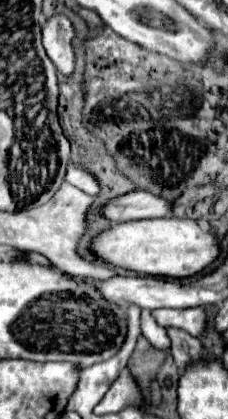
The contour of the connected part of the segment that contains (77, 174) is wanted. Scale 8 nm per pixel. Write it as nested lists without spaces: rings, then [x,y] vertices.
[[[70,166],[70,168],[68,168],[66,182],[74,184],[76,188],[84,190],[84,192],[86,192],[86,194],[90,194],[90,196],[98,194],[98,190],[100,190],[100,186],[98,186],[98,182],[96,182],[96,178],[94,178],[92,174],[88,174],[88,172],[80,170],[80,168],[74,168],[74,166]]]

